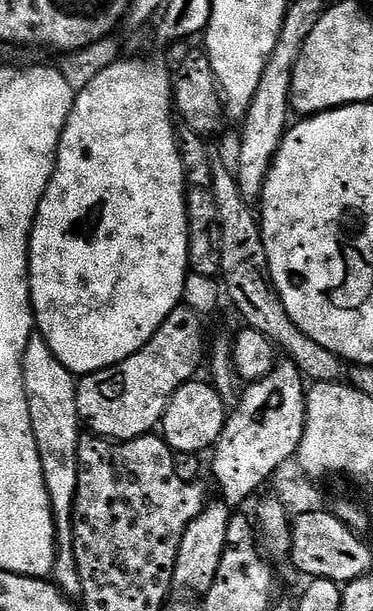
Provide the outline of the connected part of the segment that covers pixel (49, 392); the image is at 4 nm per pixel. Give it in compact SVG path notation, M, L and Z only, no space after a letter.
M39 332L33 333L32 339L26 344L22 376L30 408L30 424L34 428L34 440L38 444L38 456L42 460L42 476L46 480L52 505L52 519L56 525L56 562L52 565L54 582L65 595L79 595L80 573L76 567L72 543L72 509L76 503L80 471L78 448L82 437L82 423L78 416L76 399L77 379L59 362L54 352L50 352L46 340Z

